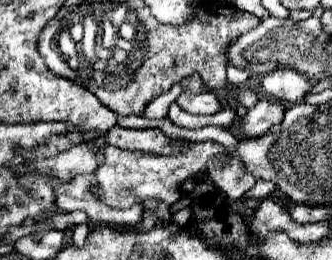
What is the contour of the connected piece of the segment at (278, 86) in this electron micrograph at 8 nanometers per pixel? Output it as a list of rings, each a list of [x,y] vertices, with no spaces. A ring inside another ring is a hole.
[[[275,69],[261,79],[261,93],[271,97],[273,101],[283,101],[283,103],[301,101],[301,97],[305,97],[311,87],[313,83],[309,83],[309,79],[289,69]]]

